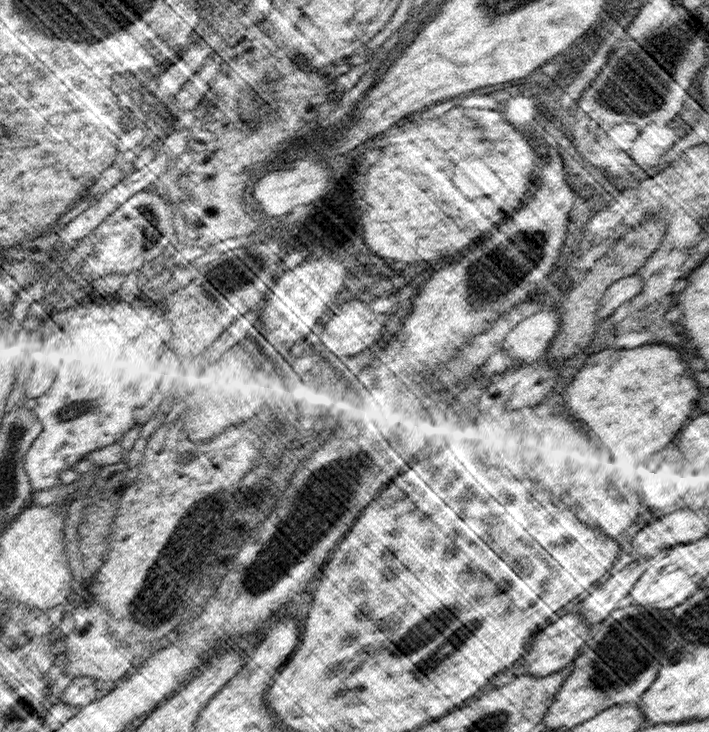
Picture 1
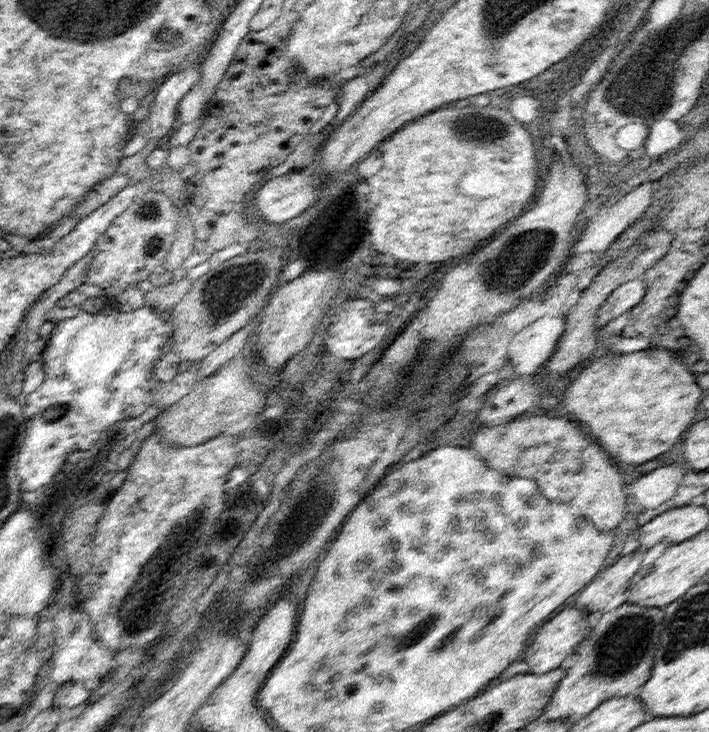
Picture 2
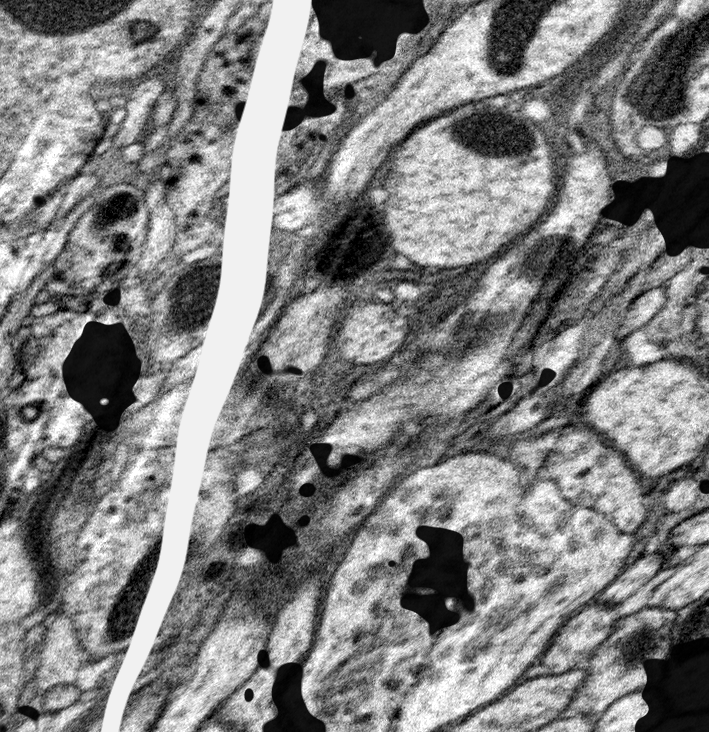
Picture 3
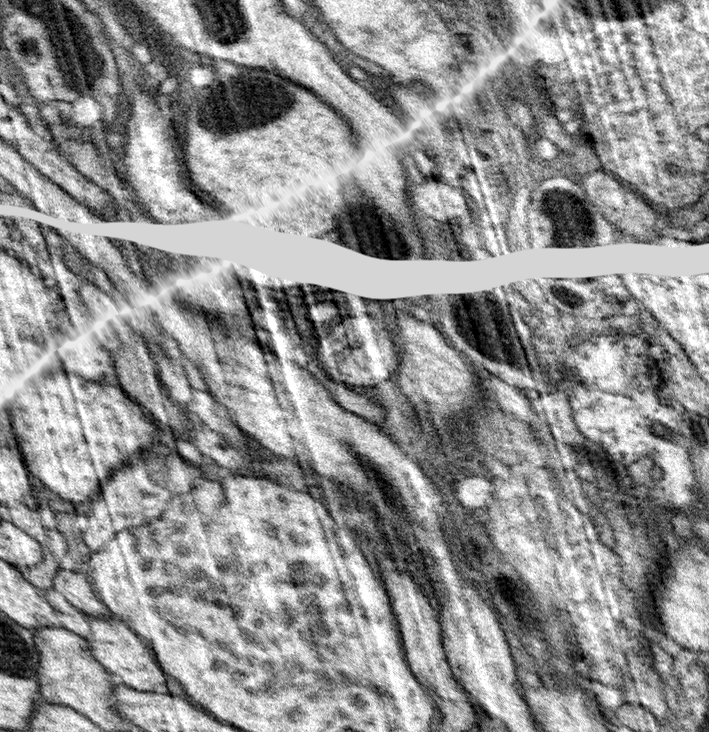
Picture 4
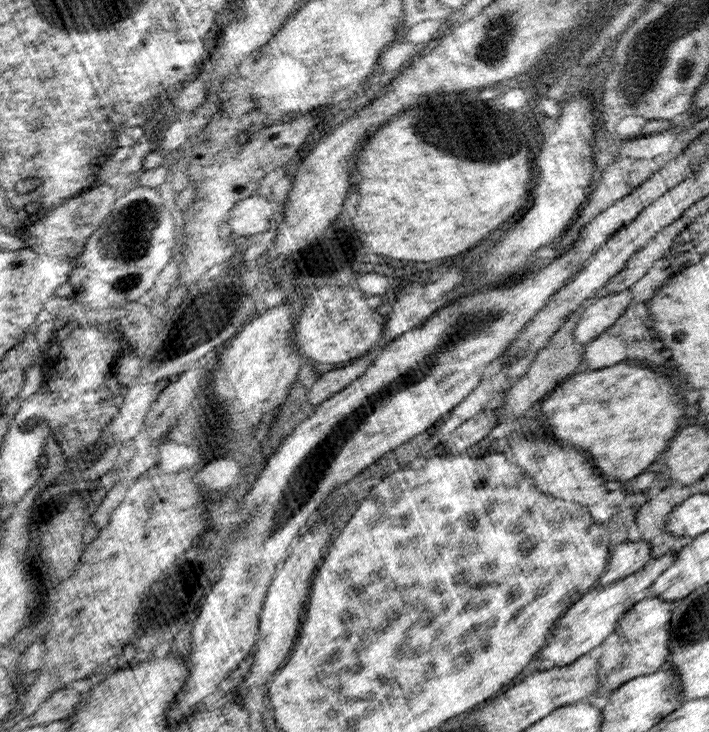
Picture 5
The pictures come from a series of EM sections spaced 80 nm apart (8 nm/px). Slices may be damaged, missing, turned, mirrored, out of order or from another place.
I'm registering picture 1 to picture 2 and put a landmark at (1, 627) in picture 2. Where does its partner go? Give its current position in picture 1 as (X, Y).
(9, 628)

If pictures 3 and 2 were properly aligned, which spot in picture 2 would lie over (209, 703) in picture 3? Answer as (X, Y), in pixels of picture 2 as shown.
(195, 700)

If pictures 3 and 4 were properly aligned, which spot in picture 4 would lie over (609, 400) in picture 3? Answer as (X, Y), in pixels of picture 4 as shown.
(119, 414)

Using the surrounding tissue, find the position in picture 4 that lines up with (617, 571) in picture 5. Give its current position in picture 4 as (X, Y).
(83, 596)

